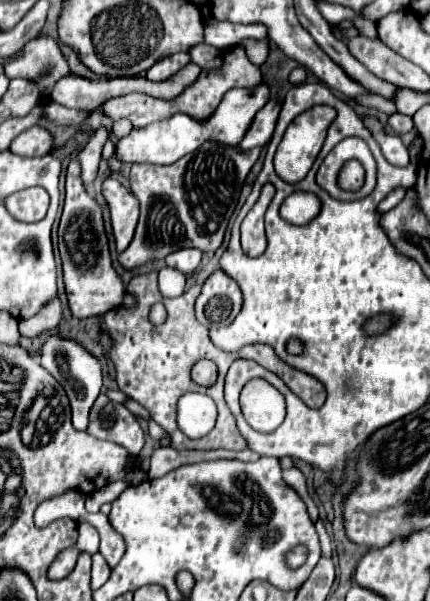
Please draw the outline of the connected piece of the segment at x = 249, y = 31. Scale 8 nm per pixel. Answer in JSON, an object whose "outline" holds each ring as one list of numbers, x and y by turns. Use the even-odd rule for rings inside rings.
{"outline":[[210,17,204,27,204,43,222,49,222,47,232,47,245,38,257,40,267,37,266,27,260,23,250,23,250,25,234,25,228,21,218,21]]}

